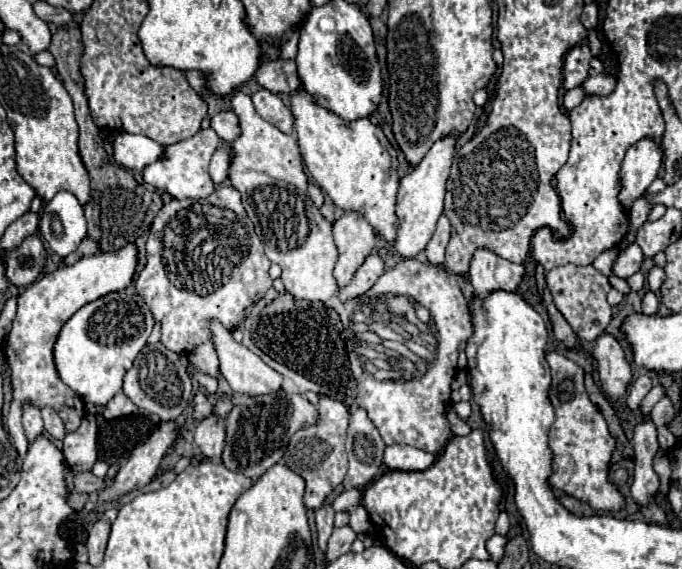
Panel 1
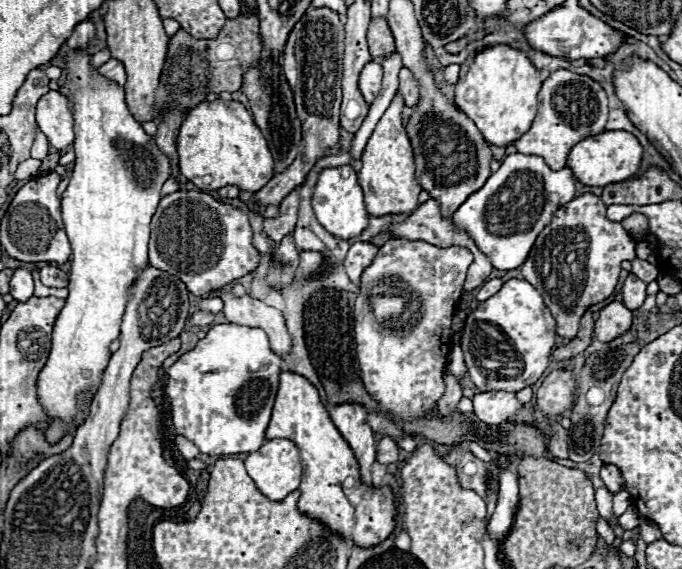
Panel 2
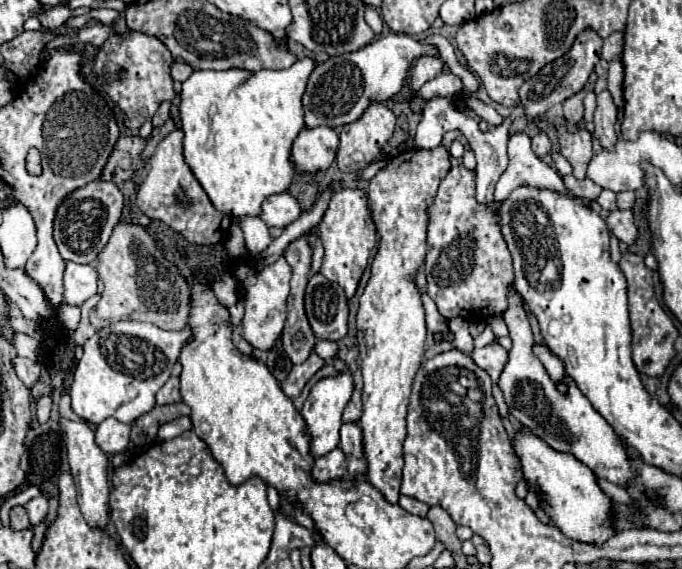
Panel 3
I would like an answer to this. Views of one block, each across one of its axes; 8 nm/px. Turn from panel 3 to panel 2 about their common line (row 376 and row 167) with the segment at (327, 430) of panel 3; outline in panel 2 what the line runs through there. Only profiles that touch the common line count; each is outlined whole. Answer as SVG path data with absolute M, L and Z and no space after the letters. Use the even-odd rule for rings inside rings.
M350 164L336 166L336 168L324 168L318 174L314 194L312 194L312 206L314 206L318 222L328 232L332 232L336 238L348 240L352 236L358 236L368 226L368 212L364 206L362 188L358 186L358 176Z

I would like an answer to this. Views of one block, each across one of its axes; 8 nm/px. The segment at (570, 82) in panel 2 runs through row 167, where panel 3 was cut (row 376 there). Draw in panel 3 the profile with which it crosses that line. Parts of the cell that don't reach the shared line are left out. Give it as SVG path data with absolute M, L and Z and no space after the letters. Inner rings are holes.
M534 344L534 356L544 364L546 372L552 378L552 382L556 384L556 388L562 394L566 394L568 386L562 382L562 378L564 378L564 364L562 364L562 360L546 344Z

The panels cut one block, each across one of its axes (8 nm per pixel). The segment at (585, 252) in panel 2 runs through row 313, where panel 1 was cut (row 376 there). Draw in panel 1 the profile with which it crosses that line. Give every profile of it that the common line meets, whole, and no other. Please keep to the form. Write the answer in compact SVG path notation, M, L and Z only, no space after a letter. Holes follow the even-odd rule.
M548 352L546 362L552 370L550 402L556 412L556 422L548 432L548 446L552 450L552 474L548 476L548 484L580 502L586 502L592 510L622 510L626 504L624 494L608 480L608 464L616 448L616 440L610 434L602 412L586 394L584 368L558 352Z

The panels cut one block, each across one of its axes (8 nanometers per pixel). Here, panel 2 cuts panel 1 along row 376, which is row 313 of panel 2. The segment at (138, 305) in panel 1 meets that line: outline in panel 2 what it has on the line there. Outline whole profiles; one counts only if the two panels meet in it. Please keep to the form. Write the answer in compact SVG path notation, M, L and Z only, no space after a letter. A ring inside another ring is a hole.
M82 48L70 50L64 56L64 64L66 64L66 72L70 76L70 90L72 90L72 114L74 114L74 132L76 132L76 140L74 140L74 152L76 152L76 160L74 160L74 168L72 168L72 176L70 176L70 184L66 188L66 192L62 194L62 220L64 220L64 230L68 232L70 244L72 244L72 272L70 272L70 284L68 284L68 298L66 298L66 306L62 308L56 324L54 324L54 332L52 332L52 350L50 350L50 358L46 362L46 366L42 368L40 376L38 376L38 396L40 402L44 406L44 410L50 416L50 422L56 418L62 418L64 422L70 422L76 414L78 414L78 404L76 404L76 396L88 388L98 388L100 386L100 378L104 374L104 368L108 364L110 352L108 346L112 340L116 340L120 336L120 322L122 322L122 314L126 310L126 300L128 300L128 288L130 284L136 280L138 272L142 268L148 266L148 238L150 238L150 220L152 214L158 206L158 198L160 198L160 190L162 184L170 178L170 164L168 158L158 150L158 146L154 144L152 136L146 136L146 132L142 130L142 126L134 120L134 116L128 112L128 106L124 102L124 90L122 86L118 86L116 82L110 82L110 78L102 76L98 72L98 66L92 66L92 54L88 54Z

